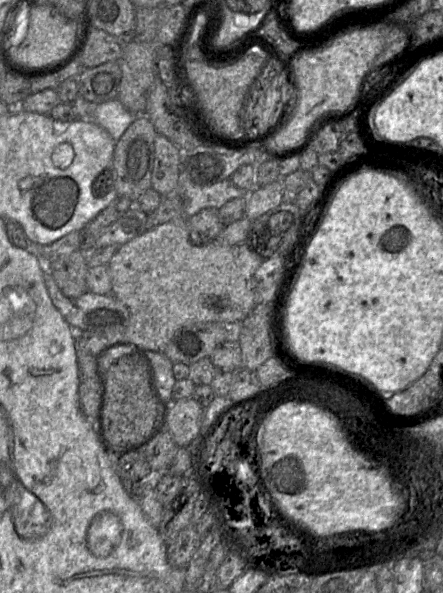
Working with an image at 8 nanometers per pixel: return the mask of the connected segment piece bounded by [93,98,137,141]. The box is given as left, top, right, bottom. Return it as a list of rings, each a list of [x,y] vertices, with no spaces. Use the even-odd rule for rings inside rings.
[[[115,98],[98,104],[93,113],[93,120],[117,141],[134,121],[136,116],[137,115],[126,109],[123,104]]]

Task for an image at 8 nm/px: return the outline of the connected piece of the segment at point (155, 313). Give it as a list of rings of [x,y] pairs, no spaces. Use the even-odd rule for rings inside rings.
[[[186,217],[173,219],[169,222],[160,224],[152,229],[145,231],[124,245],[121,245],[107,265],[110,271],[112,282],[111,294],[127,307],[130,314],[129,325],[124,332],[123,340],[135,344],[144,351],[164,352],[176,333],[188,325],[207,322],[243,322],[250,315],[257,304],[257,295],[255,293],[255,273],[263,261],[263,257],[258,252],[256,252],[249,245],[249,243],[231,246],[216,240],[202,246],[193,244],[190,239],[188,219]]]

